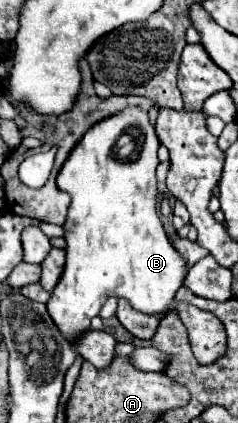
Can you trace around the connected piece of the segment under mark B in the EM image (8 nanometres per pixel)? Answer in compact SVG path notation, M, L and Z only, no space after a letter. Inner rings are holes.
M128 107L96 123L72 149L58 173L58 187L70 193L72 205L64 223L68 243L66 267L46 307L60 333L72 345L82 333L90 331L92 317L100 313L108 297L128 295L136 311L154 315L170 305L184 283L188 263L174 251L156 209L158 147L160 143L154 125L148 123L148 113ZM132 125L144 133L144 143L134 161L120 161L114 155L114 147L118 137Z

